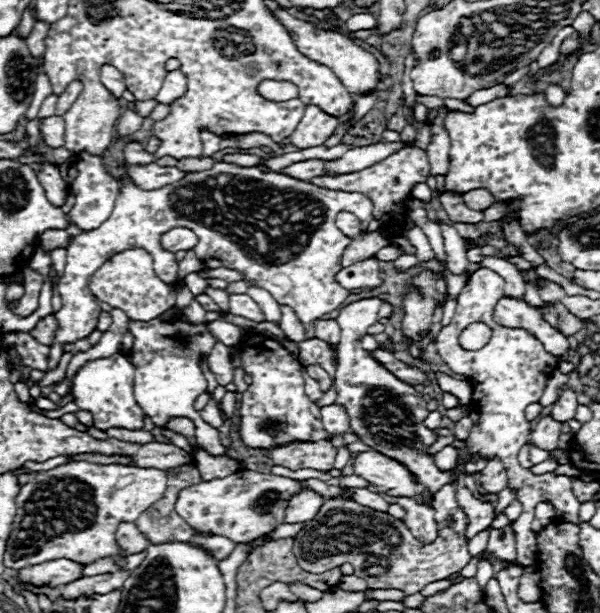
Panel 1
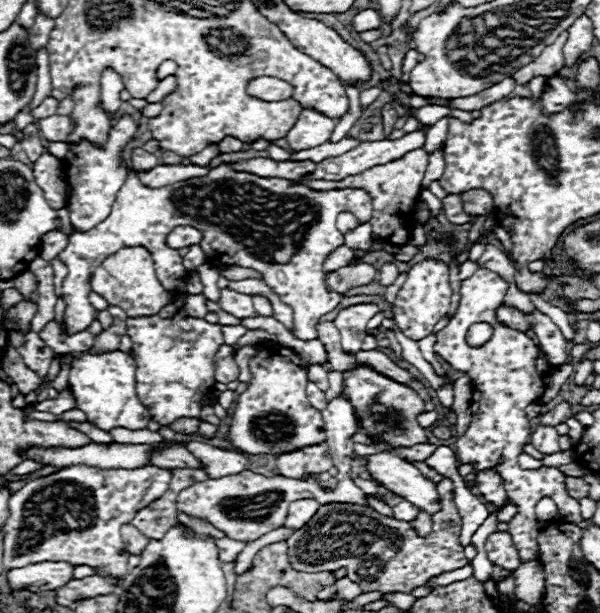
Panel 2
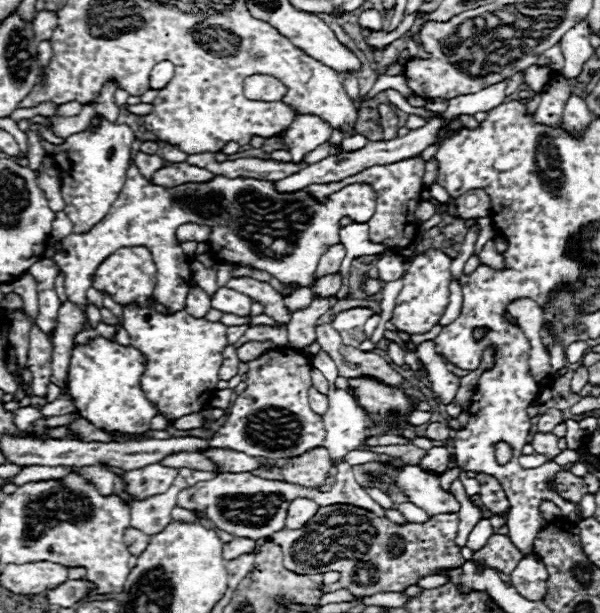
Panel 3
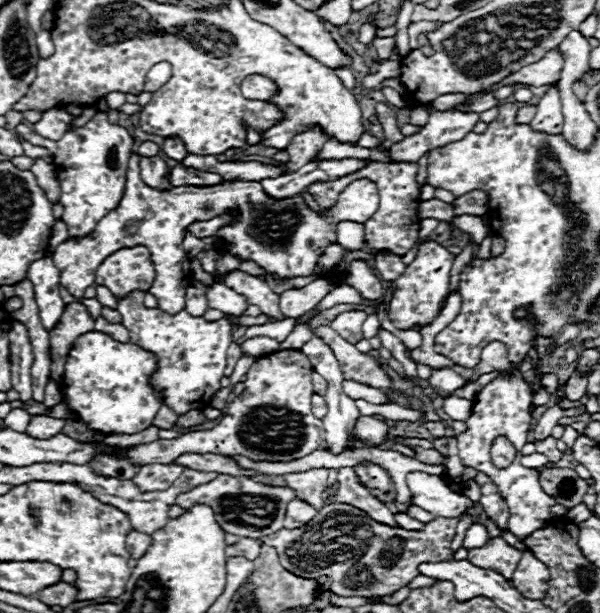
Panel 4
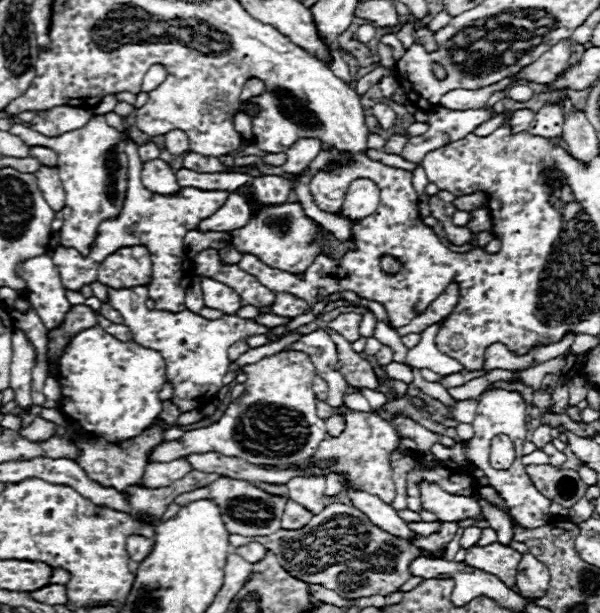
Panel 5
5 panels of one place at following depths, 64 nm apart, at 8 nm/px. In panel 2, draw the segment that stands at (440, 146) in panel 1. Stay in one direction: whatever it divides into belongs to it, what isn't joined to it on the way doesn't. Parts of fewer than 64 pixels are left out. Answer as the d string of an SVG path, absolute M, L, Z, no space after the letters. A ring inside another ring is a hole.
M438 148L438 150L436 150L434 154L430 154L430 158L428 158L428 170L426 170L422 182L428 186L430 182L438 180L438 178L442 176L442 172L444 172L444 158L442 158L442 148Z

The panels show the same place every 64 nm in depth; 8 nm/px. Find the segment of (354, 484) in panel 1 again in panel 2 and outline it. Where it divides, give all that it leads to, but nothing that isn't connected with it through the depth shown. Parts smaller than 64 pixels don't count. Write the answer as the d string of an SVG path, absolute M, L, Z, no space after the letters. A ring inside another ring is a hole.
M355 478L353 481L356 484L356 486L358 486L360 489L363 490L363 492L366 495L374 496L382 500L383 502L386 502L385 497L379 494L378 492L379 486L374 481L365 480L362 478Z

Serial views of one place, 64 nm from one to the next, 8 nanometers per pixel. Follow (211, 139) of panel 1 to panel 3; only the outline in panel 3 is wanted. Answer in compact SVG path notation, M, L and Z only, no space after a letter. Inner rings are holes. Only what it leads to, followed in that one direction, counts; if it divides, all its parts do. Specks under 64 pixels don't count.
M212 152L190 154L186 162L196 164L198 168L208 168L214 174L222 174L228 178L244 176L244 178L256 178L256 180L280 180L306 166L306 164L296 166L292 162L276 162L276 160L262 160L262 158L240 158L234 162L216 162Z

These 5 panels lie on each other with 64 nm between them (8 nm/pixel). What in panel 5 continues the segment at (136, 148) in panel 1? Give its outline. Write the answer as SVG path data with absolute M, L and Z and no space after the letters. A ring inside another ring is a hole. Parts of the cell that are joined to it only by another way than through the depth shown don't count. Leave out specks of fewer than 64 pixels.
M160 158L150 160L142 166L142 182L148 190L160 192L160 194L166 194L166 196L174 196L182 188L178 184L176 174L172 172L172 168Z

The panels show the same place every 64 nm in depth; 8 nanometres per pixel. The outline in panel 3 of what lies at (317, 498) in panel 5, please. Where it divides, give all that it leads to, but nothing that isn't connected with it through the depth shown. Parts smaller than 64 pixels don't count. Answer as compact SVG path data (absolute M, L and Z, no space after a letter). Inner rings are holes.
M316 448L304 456L292 458L284 468L282 476L290 484L300 484L304 488L320 488L328 480L328 470L332 468L326 448Z

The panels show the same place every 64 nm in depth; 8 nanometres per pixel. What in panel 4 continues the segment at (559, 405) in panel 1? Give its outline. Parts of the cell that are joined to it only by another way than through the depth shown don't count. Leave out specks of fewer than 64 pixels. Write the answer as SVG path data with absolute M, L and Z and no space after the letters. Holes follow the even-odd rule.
M552 406L546 410L546 414L538 420L534 428L534 440L544 440L544 436L550 436L552 428L558 424L558 418L566 416L566 410L560 406Z

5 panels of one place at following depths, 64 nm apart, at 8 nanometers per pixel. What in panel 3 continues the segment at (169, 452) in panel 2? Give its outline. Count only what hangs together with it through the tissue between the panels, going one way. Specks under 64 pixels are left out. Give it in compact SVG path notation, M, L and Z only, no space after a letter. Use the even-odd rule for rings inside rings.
M178 452L164 458L160 464L168 464L170 468L204 468L206 472L218 470L218 464L214 464L208 456L198 452Z

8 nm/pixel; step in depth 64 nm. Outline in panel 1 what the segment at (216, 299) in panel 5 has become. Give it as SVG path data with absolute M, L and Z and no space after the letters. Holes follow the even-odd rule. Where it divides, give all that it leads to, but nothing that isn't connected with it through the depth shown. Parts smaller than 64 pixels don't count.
M228 294L228 298L230 298L230 310L228 310L230 314L242 316L242 318L248 318L254 322L264 320L262 310L258 308L258 304L248 294Z

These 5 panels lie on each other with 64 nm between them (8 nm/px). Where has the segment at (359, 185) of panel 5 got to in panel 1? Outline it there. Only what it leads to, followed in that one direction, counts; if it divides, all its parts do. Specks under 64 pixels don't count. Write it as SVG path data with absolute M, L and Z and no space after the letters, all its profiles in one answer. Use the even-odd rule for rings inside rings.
M216 162L210 170L192 172L188 176L184 176L184 180L168 184L160 190L142 190L136 184L132 184L132 180L128 180L120 188L120 194L116 198L110 218L104 224L100 224L100 228L74 236L66 248L66 272L58 282L58 292L62 296L62 308L60 308L60 312L54 314L54 318L58 320L58 332L56 332L54 344L50 346L50 368L54 368L60 360L60 356L64 354L62 344L84 338L96 328L96 322L98 322L98 316L102 310L92 300L92 292L88 288L90 278L100 268L100 264L104 264L104 260L108 260L116 252L122 252L124 248L142 246L146 252L152 254L154 268L156 268L154 271L161 280L172 286L178 286L182 282L178 278L176 254L164 252L164 248L160 248L160 234L168 232L168 228L176 228L176 226L190 228L198 234L196 254L198 254L198 258L204 260L204 264L208 268L226 266L226 268L244 272L244 280L258 282L258 286L268 290L276 298L276 302L290 306L296 312L296 318L302 320L306 336L314 338L312 322L322 318L322 314L336 310L350 294L348 290L340 288L340 284L334 280L334 274L342 268L338 264L342 250L350 244L350 238L344 236L334 224L336 214L344 212L344 210L352 212L362 222L362 228L366 228L368 222L372 220L372 202L368 196L364 196L360 192L324 190L324 188L316 188L310 182L302 182L302 180L296 180L296 178L290 178L284 174L260 172L258 168L240 168L240 166L228 164L228 162Z

